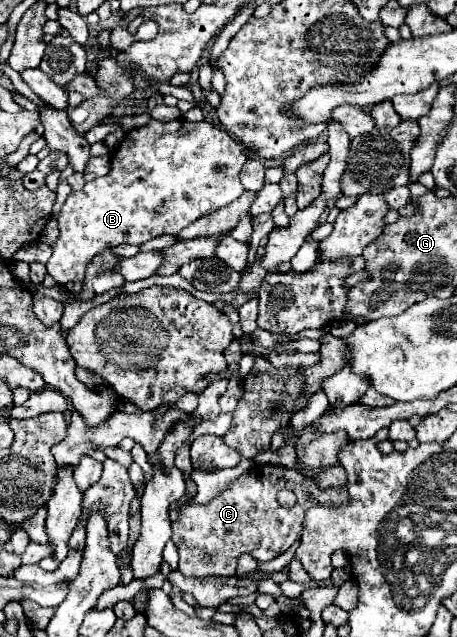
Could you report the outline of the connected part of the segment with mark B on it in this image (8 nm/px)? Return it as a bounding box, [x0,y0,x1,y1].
[47,118,247,286]

